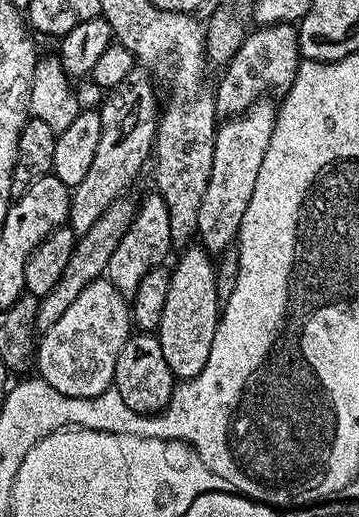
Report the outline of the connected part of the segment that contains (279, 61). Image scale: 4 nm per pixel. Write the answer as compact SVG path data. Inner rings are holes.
M287 22L285 24L268 24L265 26L257 27L254 31L251 31L249 35L247 35L246 40L240 46L240 50L230 59L229 64L225 65L224 71L226 72L222 76L222 81L219 84L216 84L216 91L214 94L214 101L216 102L216 106L218 107L219 113L223 117L233 118L241 113L246 112L250 109L251 106L254 105L255 100L265 97L267 94L274 94L270 92L278 92L277 94L284 94L288 89L292 86L292 82L296 77L298 77L298 66L300 63L300 53L298 51L298 29L295 27L293 23Z

